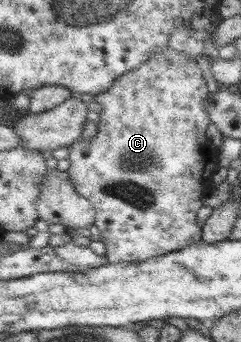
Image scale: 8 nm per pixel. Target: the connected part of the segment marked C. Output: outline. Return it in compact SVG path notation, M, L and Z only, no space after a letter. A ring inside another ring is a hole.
M165 47L161 51L155 51L146 60L146 63L141 63L138 67L119 75L110 84L108 90L93 95L94 102L100 106L100 110L97 113L98 122L95 123L97 133L89 140L80 137L67 147L67 160L69 161L67 174L76 193L85 197L95 211L93 224L98 229L100 241L104 244L104 249L106 249L105 254L102 256L106 261L110 263L140 262L182 249L188 244L201 239L201 227L196 224L196 211L202 207L202 197L209 192L210 176L217 170L215 146L204 134L204 130L209 124L208 116L204 112L204 103L208 99L208 94L208 89L195 60L187 57L181 51L174 51L171 47Z

